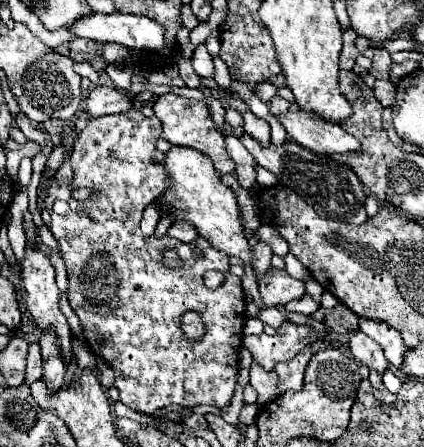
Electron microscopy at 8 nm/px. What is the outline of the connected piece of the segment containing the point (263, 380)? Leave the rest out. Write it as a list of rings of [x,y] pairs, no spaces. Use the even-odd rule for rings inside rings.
[[[251,364],[251,376],[249,376],[249,384],[257,390],[257,394],[259,394],[259,400],[257,400],[257,404],[267,404],[267,402],[271,402],[277,394],[279,394],[279,390],[277,390],[277,384],[279,384],[279,378],[277,378],[277,374],[275,372],[265,372],[259,364]]]

